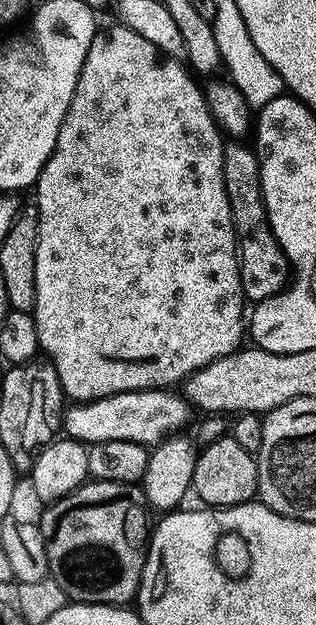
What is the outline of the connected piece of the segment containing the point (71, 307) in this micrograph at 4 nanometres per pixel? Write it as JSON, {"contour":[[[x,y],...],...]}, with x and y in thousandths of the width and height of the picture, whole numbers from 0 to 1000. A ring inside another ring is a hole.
{"contour":[[[354,38],[345,48],[307,46],[285,83],[259,102],[222,173],[196,192],[171,243],[117,288],[108,328],[120,346],[120,390],[108,403],[108,461],[127,558],[184,595],[206,638],[291,643],[339,630],[392,624],[503,624],[579,613],[617,592],[763,558],[759,539],[778,534],[778,478],[759,446],[759,410],[747,398],[747,366],[728,346],[728,320],[709,293],[709,229],[703,210],[658,178],[636,133],[620,133],[579,98],[509,86],[475,64],[437,58],[405,42]]]}

